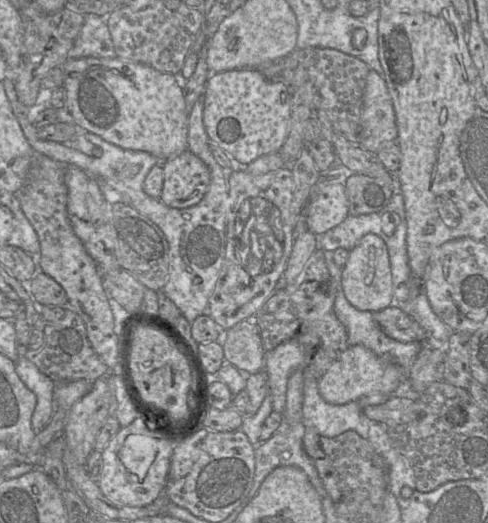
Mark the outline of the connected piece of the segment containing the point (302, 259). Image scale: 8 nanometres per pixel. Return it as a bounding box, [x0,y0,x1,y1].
[277,230,317,289]

